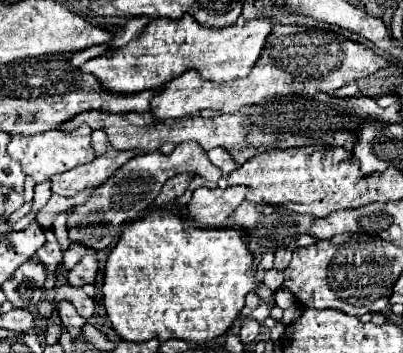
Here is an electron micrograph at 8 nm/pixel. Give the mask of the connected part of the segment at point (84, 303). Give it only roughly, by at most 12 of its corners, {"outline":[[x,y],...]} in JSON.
{"outline":[[71,285],[57,289],[55,301],[71,301],[85,321],[93,315],[93,299]]}

